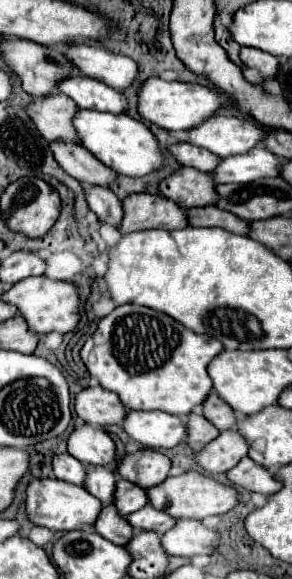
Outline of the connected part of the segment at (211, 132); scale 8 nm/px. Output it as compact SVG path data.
M214 114L214 118L208 118L206 122L202 122L202 126L196 126L194 130L186 130L186 134L190 144L202 146L216 156L226 158L234 154L244 154L250 148L258 146L266 130L264 126L250 120Z

